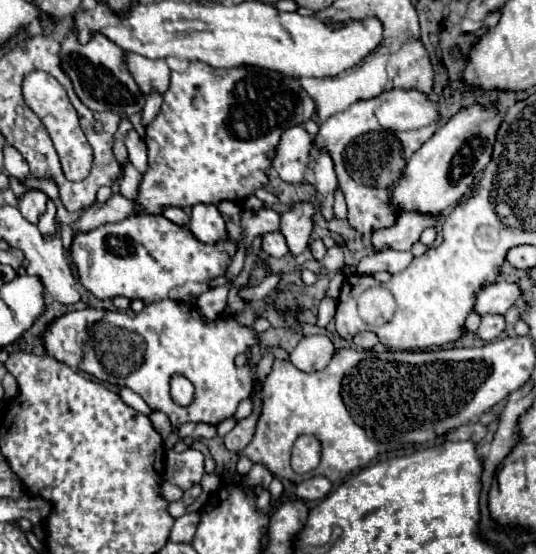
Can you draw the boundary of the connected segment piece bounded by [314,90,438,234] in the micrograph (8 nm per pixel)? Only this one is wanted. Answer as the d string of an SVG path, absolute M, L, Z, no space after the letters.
M386 90L372 100L352 104L348 110L334 114L320 124L314 138L314 150L326 150L334 160L338 186L348 204L350 226L366 234L386 228L396 220L394 210L388 206L392 188L398 184L410 156L434 134L436 128L436 104L416 90Z

